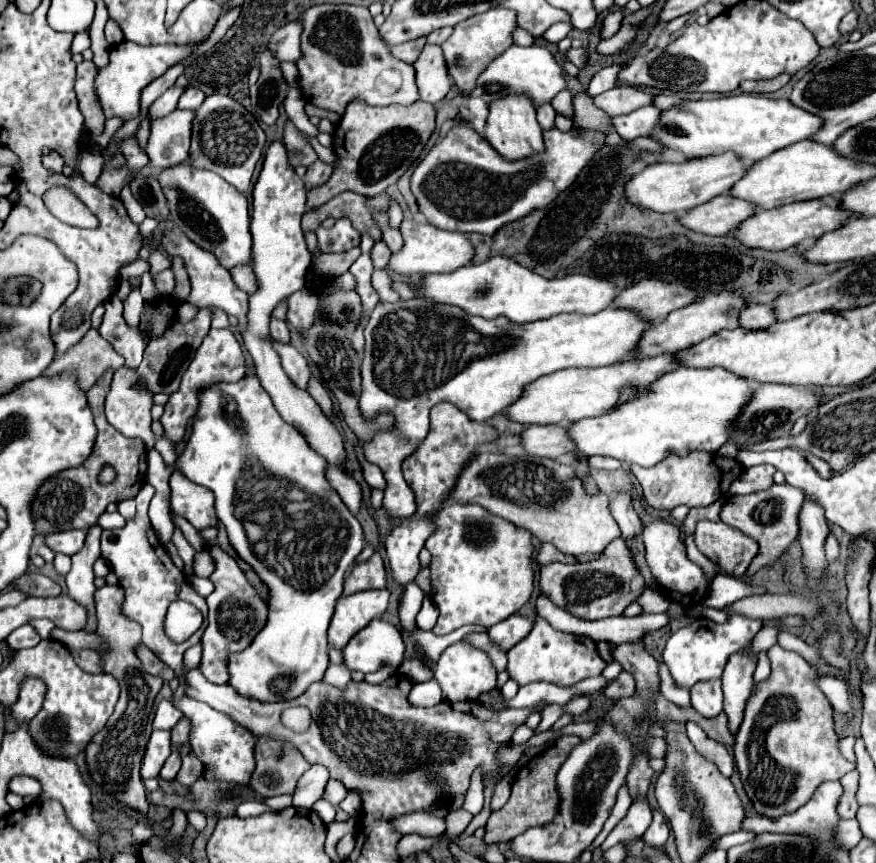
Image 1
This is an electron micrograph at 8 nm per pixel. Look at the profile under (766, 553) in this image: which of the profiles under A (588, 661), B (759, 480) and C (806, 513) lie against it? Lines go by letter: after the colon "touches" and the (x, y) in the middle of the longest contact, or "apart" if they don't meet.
A: apart
B: touches (750, 493)
C: touches (797, 517)

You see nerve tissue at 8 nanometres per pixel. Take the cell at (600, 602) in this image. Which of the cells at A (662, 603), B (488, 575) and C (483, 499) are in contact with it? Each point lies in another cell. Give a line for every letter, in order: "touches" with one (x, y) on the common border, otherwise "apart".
A: touches (640, 592)
B: touches (535, 574)
C: touches (609, 543)

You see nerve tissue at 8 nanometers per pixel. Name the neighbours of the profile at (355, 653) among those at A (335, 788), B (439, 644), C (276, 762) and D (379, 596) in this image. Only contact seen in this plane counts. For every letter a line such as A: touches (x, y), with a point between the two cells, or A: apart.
A: apart
B: touches (404, 643)
C: apart
D: touches (361, 629)

